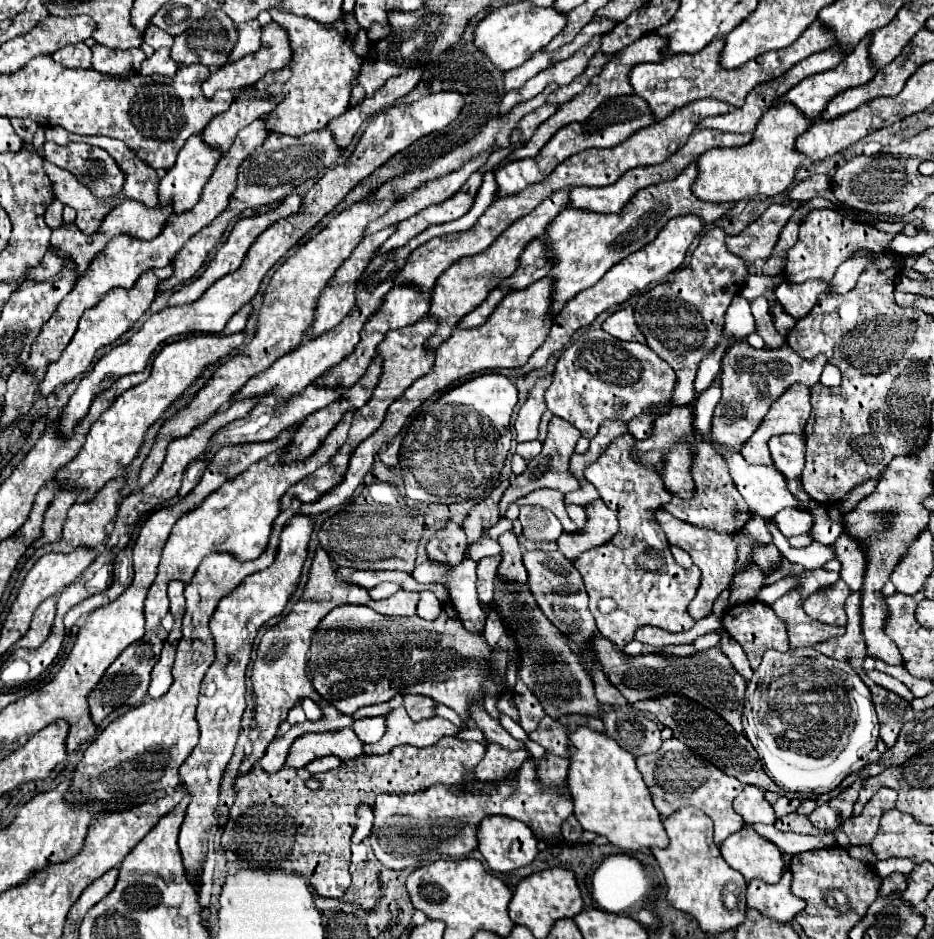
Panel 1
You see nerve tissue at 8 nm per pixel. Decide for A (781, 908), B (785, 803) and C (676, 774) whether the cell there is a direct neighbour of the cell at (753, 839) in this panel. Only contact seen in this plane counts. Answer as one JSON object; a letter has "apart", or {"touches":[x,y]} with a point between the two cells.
{"A":{"touches":[765,881]},"B":"apart","C":{"touches":[731,834]}}

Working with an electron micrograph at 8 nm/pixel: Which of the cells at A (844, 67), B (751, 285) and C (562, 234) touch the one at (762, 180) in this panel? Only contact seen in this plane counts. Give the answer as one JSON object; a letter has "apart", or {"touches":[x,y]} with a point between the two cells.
{"A":{"touches":[798,108]},"B":"apart","C":{"touches":[702,199]}}

